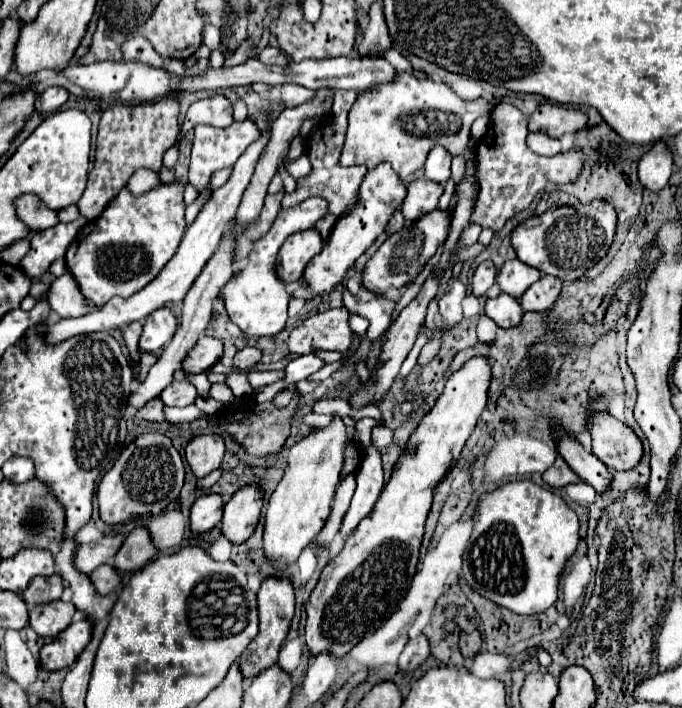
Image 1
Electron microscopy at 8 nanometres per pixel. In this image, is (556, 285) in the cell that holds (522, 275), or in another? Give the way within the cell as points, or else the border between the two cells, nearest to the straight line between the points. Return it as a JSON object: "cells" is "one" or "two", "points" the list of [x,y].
{"cells":"two","points":[[519,299],[536,280],[541,278],[541,275]]}

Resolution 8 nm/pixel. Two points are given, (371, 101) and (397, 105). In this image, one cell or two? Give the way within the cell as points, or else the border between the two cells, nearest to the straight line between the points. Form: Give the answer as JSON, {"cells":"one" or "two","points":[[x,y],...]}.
{"cells":"one","points":[[384,106]]}

